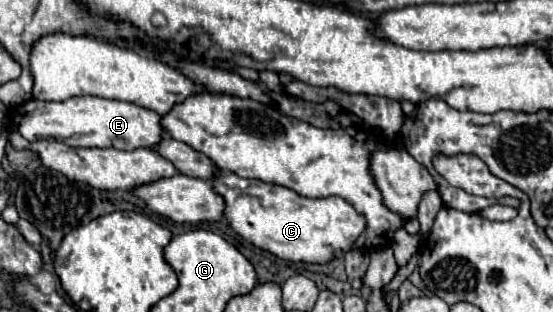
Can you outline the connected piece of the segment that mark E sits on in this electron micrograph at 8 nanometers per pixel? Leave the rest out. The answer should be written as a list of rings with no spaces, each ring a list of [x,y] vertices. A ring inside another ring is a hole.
[[[74,96],[62,102],[40,102],[28,100],[16,106],[18,126],[16,130],[30,142],[40,138],[70,138],[80,134],[84,144],[98,148],[116,148],[116,150],[136,150],[136,148],[154,148],[162,140],[160,114],[120,100],[106,100],[100,96]]]

